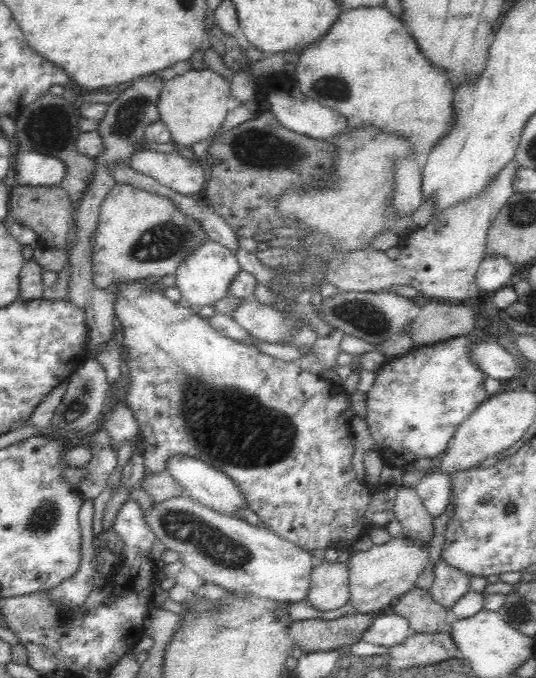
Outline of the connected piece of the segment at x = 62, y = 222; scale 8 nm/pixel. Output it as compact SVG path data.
M30 185L12 187L9 197L9 219L32 229L38 235L38 244L42 247L60 248L69 252L71 248L69 230L75 226L75 210L70 195L62 187Z

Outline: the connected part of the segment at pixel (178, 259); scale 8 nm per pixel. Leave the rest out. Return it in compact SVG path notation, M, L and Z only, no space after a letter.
M116 184L103 200L99 213L97 229L94 232L93 244L93 279L101 289L110 290L122 281L148 278L148 276L168 276L174 274L176 266L187 260L187 257L209 237L202 231L200 224L183 214L164 196L145 192L128 184Z

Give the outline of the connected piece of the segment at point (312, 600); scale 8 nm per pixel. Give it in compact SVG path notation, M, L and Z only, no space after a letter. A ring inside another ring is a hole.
M343 563L315 564L304 599L318 611L340 608L350 598L349 568Z

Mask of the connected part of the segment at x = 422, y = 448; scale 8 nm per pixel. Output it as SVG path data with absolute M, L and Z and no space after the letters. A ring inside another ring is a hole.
M462 335L413 347L403 356L388 358L388 362L377 370L375 383L366 393L367 426L385 464L402 468L418 458L428 457L437 461L438 454L448 448L456 429L487 399L488 394L482 387L487 376L466 359L473 337Z

